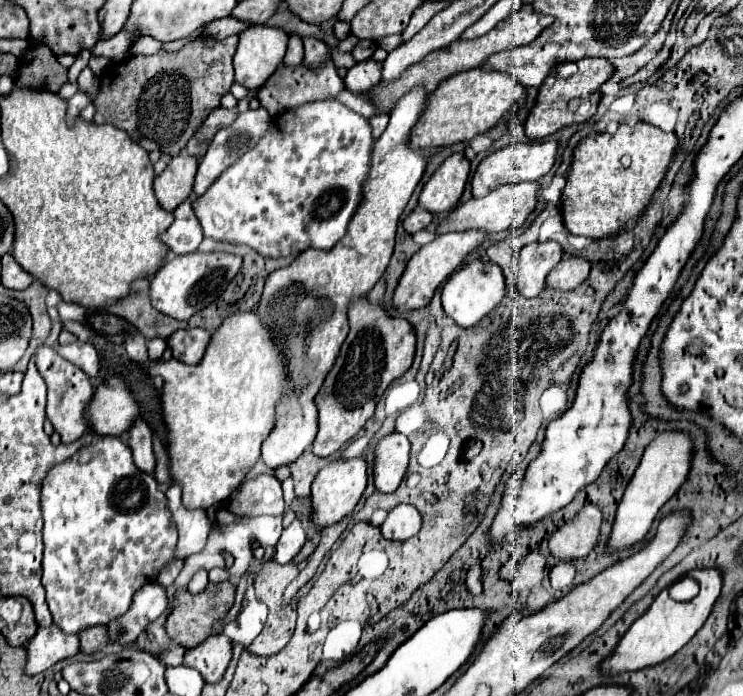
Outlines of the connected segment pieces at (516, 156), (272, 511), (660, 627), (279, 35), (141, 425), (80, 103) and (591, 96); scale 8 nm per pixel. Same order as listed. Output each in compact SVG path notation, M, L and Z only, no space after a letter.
M528 141L528 143L512 143L494 153L490 153L476 169L472 177L472 195L482 197L506 183L520 183L520 181L540 181L556 163L558 141Z
M258 475L256 479L244 481L240 491L234 491L234 497L226 501L226 509L236 515L282 515L284 499L282 499L280 481L272 475Z
M710 567L710 569L694 569L690 575L694 579L698 579L700 593L692 601L674 601L670 597L670 591L668 591L670 587L666 587L654 599L650 609L622 637L622 641L618 643L612 657L606 659L606 663L604 663L606 677L612 677L614 673L620 673L620 671L636 671L636 669L660 663L660 661L672 657L676 651L680 651L696 635L696 631L702 629L704 621L712 613L714 603L720 597L722 583L724 583L724 573L718 567Z
M252 25L240 35L240 43L234 55L236 83L258 89L284 61L288 35L274 27Z
M138 419L138 423L134 423L134 429L130 429L128 435L130 435L128 445L132 449L136 467L142 469L144 473L154 473L156 457L154 457L152 431L150 431L150 427L142 419Z
M76 93L72 99L68 99L68 125L72 125L72 123L78 119L80 111L82 111L88 103L90 103L90 99L88 99L88 95L84 95L84 93Z
M588 57L578 61L578 73L570 77L558 77L556 71L548 75L548 79L540 85L540 95L536 107L530 111L524 131L530 139L542 139L548 137L562 127L574 125L574 123L584 123L596 115L598 103L600 103L600 85L604 85L610 77L614 75L614 65L608 59L602 57Z

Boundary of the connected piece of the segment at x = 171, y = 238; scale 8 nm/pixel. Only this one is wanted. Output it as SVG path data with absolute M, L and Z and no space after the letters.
M186 199L176 211L174 211L174 223L168 227L168 231L162 235L162 241L168 243L170 251L182 255L192 253L198 249L202 241L202 227L194 215L192 201Z

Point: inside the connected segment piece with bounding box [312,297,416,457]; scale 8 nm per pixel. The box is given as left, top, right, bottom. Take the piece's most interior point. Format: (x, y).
(378, 349)

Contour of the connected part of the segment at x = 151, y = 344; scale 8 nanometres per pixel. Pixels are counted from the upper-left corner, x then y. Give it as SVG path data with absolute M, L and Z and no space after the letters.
M152 339L148 341L148 357L150 359L160 359L162 353L166 349L166 341L164 339Z

